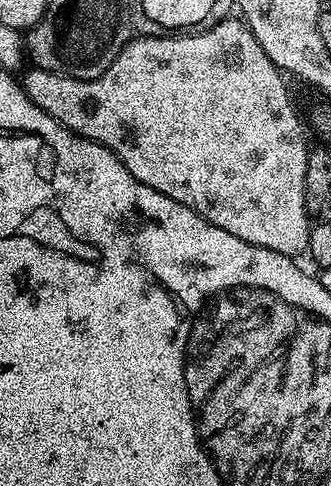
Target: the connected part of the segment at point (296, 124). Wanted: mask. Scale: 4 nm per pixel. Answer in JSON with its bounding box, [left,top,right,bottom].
[21,17,313,256]

